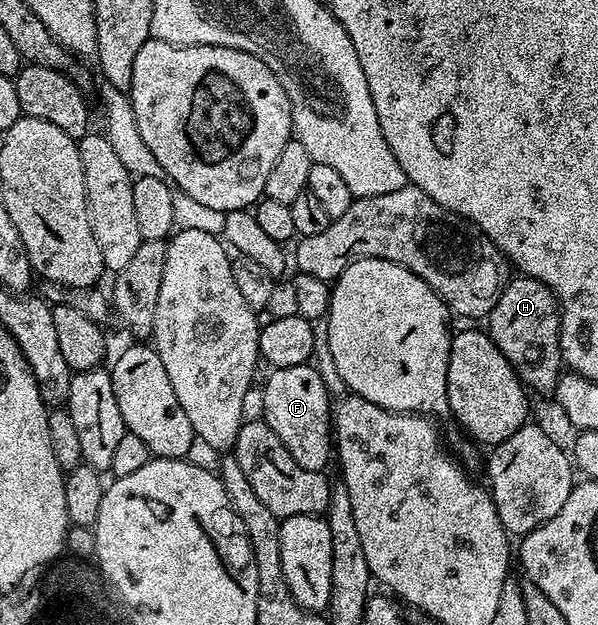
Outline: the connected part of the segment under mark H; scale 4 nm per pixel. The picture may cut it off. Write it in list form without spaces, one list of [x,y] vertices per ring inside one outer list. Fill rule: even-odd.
[[[513,275],[508,285],[500,291],[498,302],[494,302],[494,310],[490,310],[486,318],[486,331],[488,337],[494,342],[494,346],[502,350],[502,354],[524,383],[525,389],[533,393],[534,391],[541,392],[542,395],[548,397],[555,393],[556,384],[562,375],[562,361],[560,358],[560,303],[556,301],[556,295],[552,289],[529,276]]]

